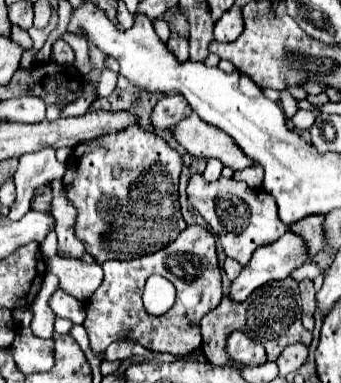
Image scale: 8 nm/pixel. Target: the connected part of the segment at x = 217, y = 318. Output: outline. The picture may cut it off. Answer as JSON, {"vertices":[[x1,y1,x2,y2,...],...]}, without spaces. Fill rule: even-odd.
{"vertices":[[287,277,283,281,273,281,269,285,263,285,263,287,255,289,249,295,249,299,245,299,243,303,233,303,233,299,223,297,221,305,201,319,201,335,203,335,201,349,203,349,203,355,207,357,209,363,221,365,221,353,225,353,225,337,235,329,243,331,247,337,261,343,267,351,269,361,275,361,287,345,293,345,293,343,309,345,311,343,311,333,301,325,299,299,301,297,299,297,297,281,291,279,291,277]]}

